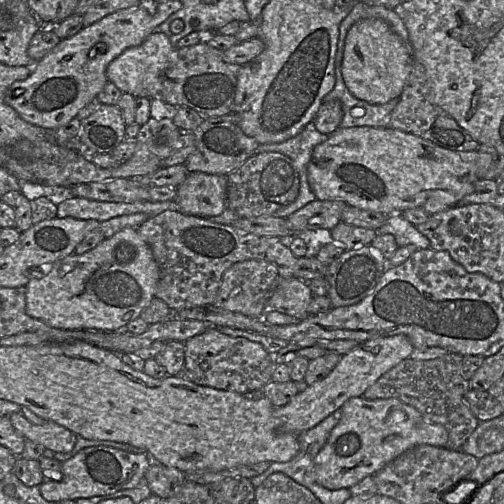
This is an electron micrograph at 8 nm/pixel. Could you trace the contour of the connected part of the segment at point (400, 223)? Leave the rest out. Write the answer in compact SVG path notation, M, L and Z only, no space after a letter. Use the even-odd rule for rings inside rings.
M401 213L389 215L385 224L375 231L378 235L393 235L398 247L414 244L419 249L430 248L428 238L424 236L415 225L405 219Z

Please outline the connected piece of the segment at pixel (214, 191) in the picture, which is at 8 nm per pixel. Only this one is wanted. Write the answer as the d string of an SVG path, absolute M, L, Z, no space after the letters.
M189 173L176 189L179 212L207 219L227 207L227 175Z

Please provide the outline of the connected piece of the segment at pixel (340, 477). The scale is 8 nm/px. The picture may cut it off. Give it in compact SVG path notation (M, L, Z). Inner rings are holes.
M352 397L341 409L342 417L317 454L314 465L315 481L330 490L349 489L415 446L446 447L448 442L444 426L426 422L416 408L396 398Z

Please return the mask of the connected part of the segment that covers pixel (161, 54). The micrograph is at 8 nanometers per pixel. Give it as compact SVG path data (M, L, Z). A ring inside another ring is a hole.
M154 31L143 43L126 49L107 66L107 79L122 93L131 94L135 98L146 97L151 101L161 101L161 76L175 63L176 53L177 47L172 45L169 37Z

